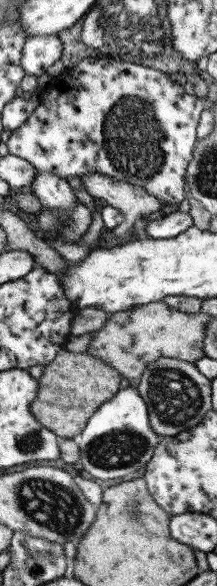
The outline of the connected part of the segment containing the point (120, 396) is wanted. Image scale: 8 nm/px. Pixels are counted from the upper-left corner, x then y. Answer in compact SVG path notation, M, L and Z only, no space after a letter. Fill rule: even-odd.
M120 389L109 401L102 403L91 416L85 429L73 438L80 449L78 466L84 474L108 480L133 475L151 460L154 448L162 439L152 431L148 407L138 389Z

